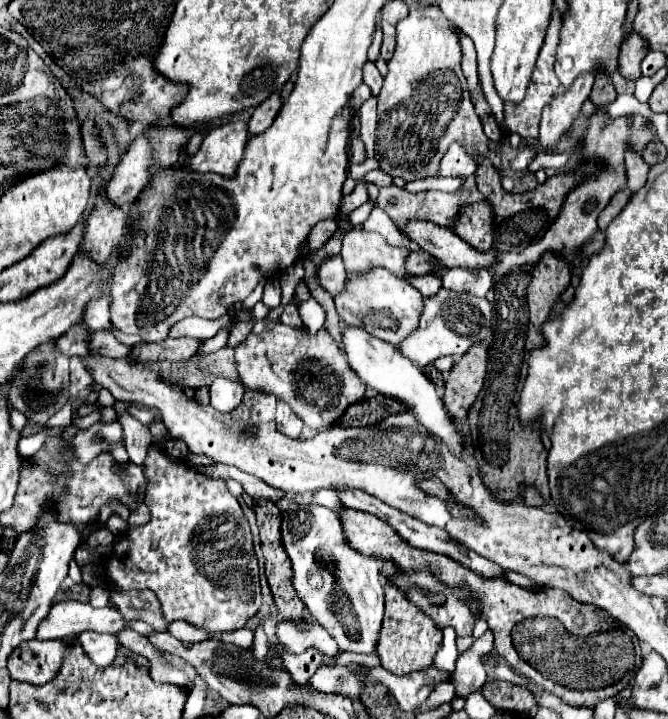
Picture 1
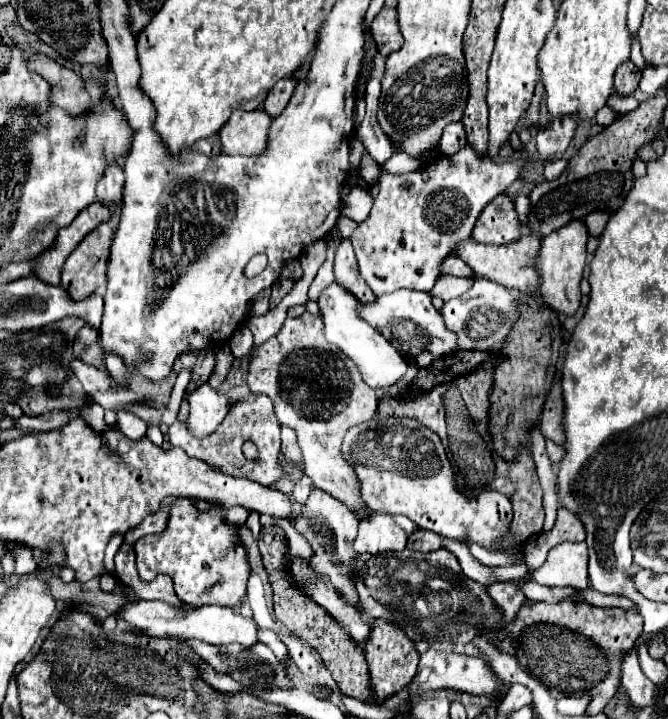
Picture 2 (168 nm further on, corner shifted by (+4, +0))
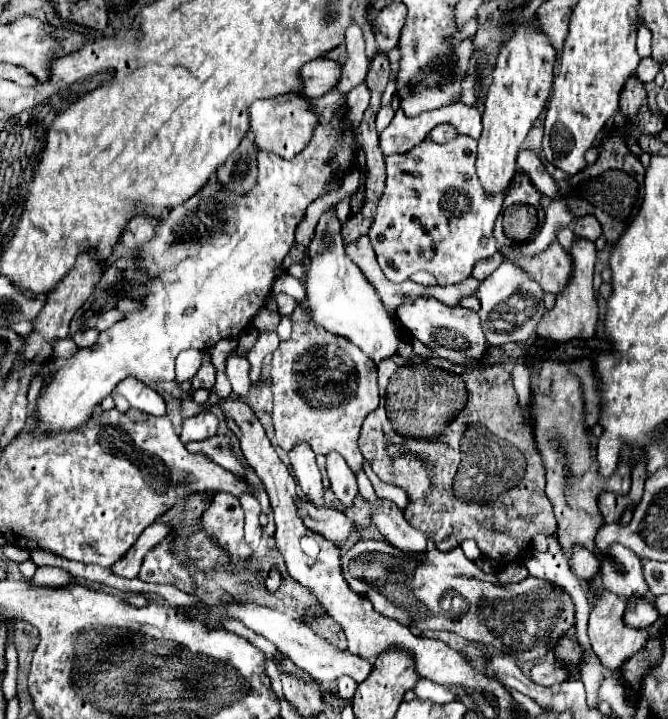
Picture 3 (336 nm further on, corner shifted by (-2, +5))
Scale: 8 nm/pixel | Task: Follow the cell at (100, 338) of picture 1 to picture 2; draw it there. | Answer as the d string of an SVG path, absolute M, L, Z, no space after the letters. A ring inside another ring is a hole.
M95 342L95 344L91 344L91 346L87 346L87 348L83 348L83 352L79 354L79 358L85 362L85 364L91 364L91 366L95 366L95 368L105 368L105 364L103 364L103 354L99 352L99 344Z

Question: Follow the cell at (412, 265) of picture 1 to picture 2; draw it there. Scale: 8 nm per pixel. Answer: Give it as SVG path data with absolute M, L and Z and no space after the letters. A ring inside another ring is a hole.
M451 256L443 262L441 274L453 274L453 276L461 276L461 278L477 278L475 272L471 272L471 268L457 256Z

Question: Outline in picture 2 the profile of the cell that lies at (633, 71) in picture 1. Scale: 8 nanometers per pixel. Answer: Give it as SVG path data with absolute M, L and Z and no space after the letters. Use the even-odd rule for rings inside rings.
M625 62L615 72L615 92L619 96L631 96L641 80L641 70L633 62Z

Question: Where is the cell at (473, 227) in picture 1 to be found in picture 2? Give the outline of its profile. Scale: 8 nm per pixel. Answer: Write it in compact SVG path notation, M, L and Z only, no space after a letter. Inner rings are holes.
M499 194L479 216L473 240L481 244L509 244L519 240L521 222L515 212L513 196Z

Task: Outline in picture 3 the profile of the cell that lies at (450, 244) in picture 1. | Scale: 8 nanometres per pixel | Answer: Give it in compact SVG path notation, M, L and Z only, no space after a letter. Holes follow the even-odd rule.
M551 243L539 255L527 257L519 249L513 249L509 255L505 253L505 261L517 263L545 293L557 295L567 285L571 275L571 259L567 251L559 243Z

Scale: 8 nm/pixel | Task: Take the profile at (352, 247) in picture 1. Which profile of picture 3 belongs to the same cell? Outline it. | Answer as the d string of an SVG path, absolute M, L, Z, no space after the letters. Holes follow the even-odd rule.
M459 135L449 143L437 145L423 141L407 153L385 157L387 165L387 185L385 193L377 203L373 223L369 227L369 239L375 249L381 271L393 283L407 281L415 271L429 271L437 277L439 285L461 283L471 275L473 263L491 257L497 251L497 241L493 237L493 223L501 213L505 193L489 195L477 177L477 141Z

